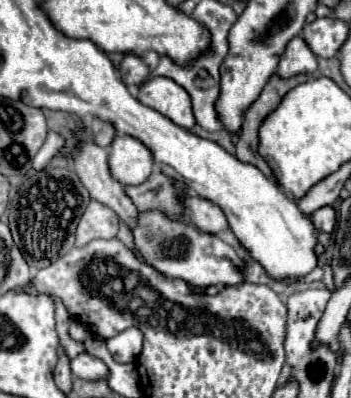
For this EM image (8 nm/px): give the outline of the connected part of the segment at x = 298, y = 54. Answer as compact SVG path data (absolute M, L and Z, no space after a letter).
M301 37L291 39L285 53L279 59L277 75L283 79L289 79L299 73L311 75L313 71L317 71L317 57L313 55L313 51L305 45L305 41Z

